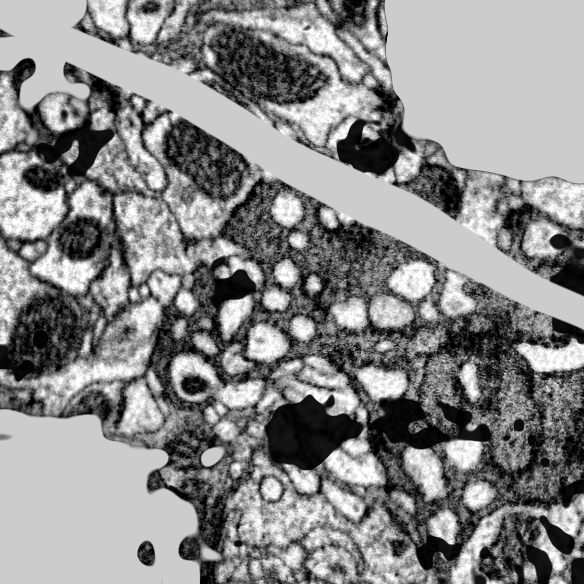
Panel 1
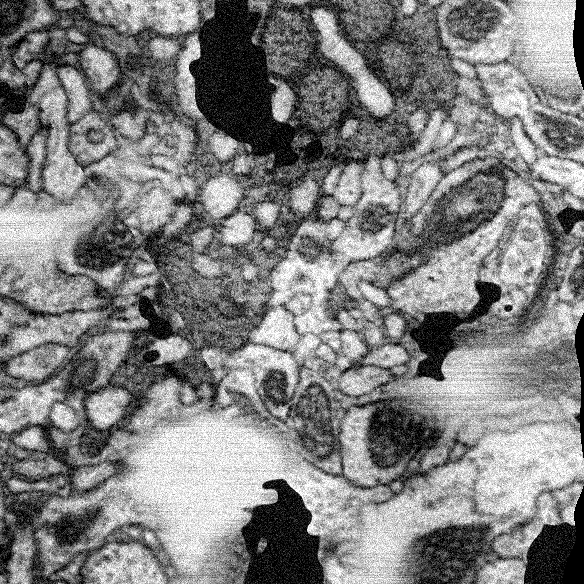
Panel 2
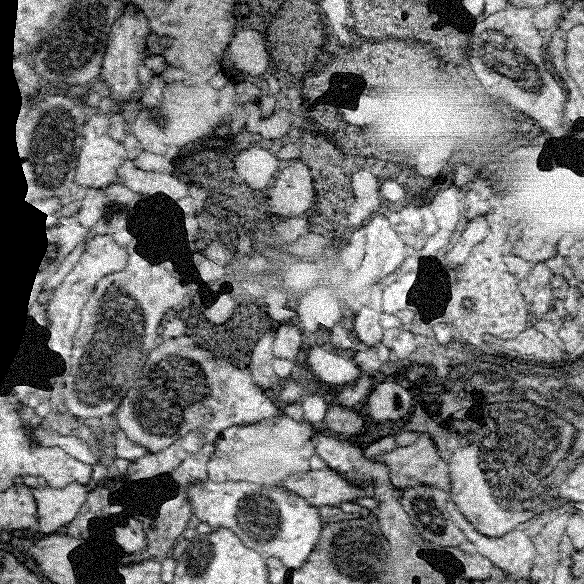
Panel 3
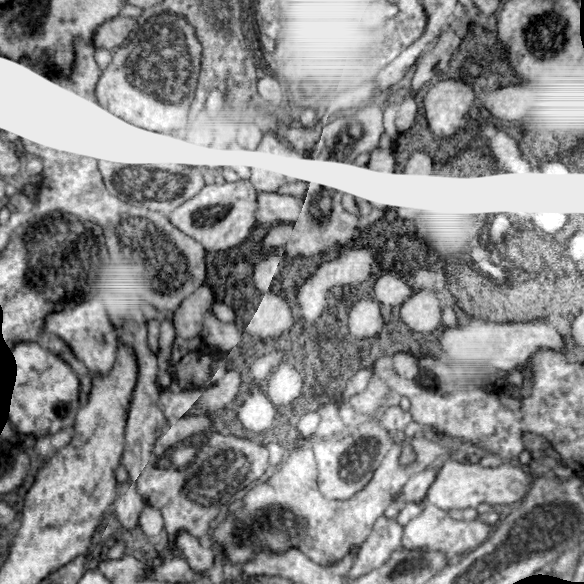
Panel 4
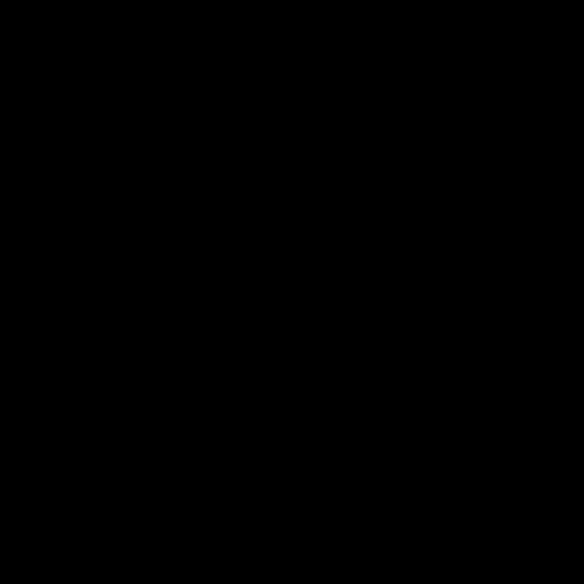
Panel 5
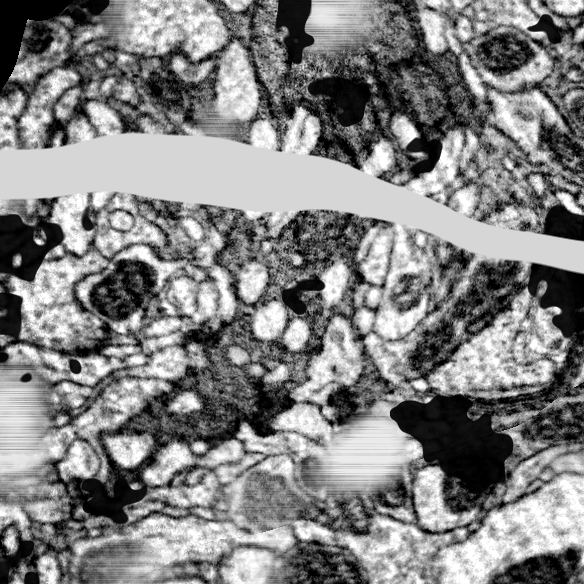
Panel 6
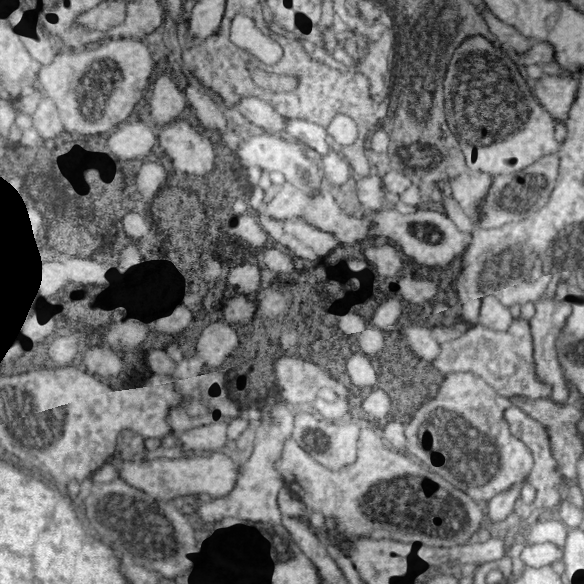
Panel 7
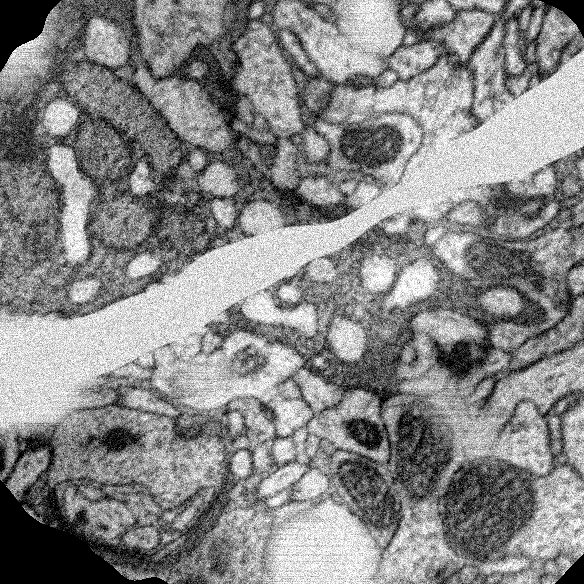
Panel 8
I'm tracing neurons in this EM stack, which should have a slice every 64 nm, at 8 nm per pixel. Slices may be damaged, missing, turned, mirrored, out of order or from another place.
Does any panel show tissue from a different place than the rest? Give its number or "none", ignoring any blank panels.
none

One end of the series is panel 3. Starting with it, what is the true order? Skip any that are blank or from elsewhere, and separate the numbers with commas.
3, 1, 7, 4, 8, 2, 6

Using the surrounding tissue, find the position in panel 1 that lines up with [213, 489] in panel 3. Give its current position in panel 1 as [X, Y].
[111, 196]

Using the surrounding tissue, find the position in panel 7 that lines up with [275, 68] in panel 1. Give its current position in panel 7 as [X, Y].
[409, 509]

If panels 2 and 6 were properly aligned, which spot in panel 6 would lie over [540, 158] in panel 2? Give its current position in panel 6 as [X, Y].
[572, 191]

